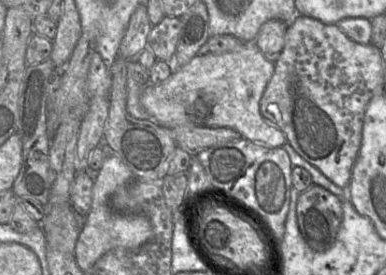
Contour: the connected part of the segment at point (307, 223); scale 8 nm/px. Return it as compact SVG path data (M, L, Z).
M316 184L300 193L297 202L298 226L312 250L329 250L336 240L342 220L342 200L338 196Z

